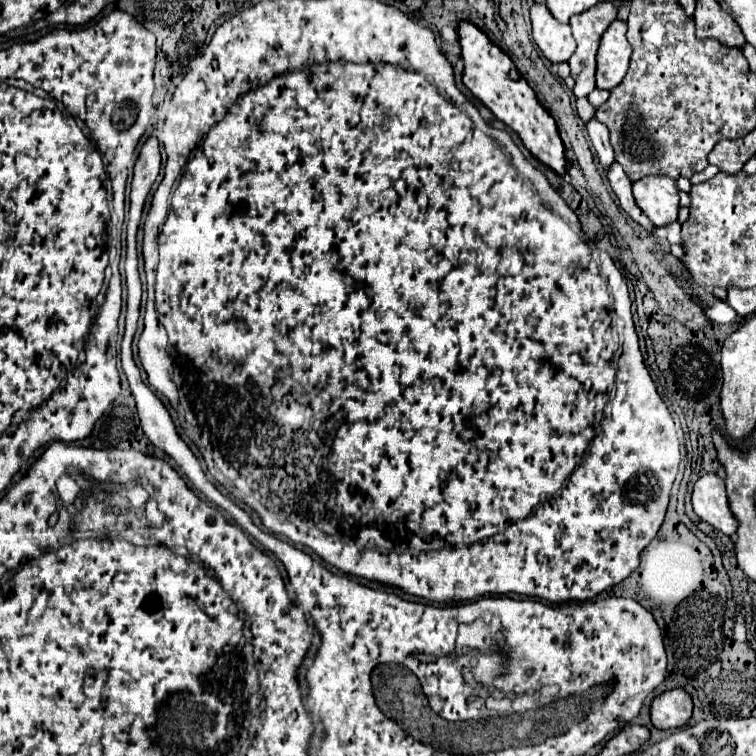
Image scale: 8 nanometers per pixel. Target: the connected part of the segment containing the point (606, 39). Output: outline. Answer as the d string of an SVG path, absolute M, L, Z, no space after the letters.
M615 20L603 34L597 52L597 88L611 90L627 74L631 60L631 44L627 40L627 24Z

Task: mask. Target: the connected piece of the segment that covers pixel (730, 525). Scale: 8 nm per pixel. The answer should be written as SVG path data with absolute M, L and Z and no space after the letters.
M703 474L695 482L693 510L701 520L709 522L727 536L733 536L739 528L739 522L729 512L725 482L717 474Z

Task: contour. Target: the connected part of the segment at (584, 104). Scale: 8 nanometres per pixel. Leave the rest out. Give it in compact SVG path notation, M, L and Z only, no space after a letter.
M577 98L577 114L581 116L581 120L583 120L585 124L593 118L595 110L593 110L593 106L589 104L589 100L587 100L587 98Z

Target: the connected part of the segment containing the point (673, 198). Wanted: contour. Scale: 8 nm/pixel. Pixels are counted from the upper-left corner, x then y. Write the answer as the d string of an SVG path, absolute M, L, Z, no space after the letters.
M645 176L633 182L633 196L655 226L667 226L677 220L679 194L673 178Z

